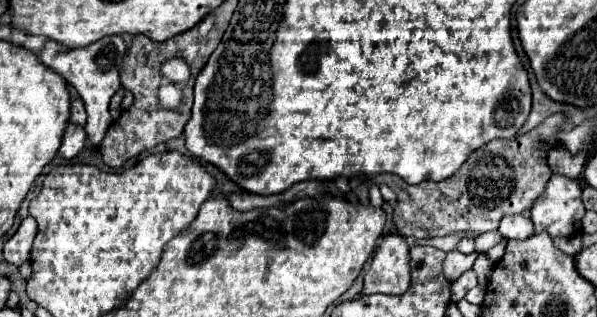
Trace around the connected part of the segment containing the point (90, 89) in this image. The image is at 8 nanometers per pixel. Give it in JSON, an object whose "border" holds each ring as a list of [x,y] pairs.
{"border":[[[106,36],[94,44],[88,44],[84,48],[74,48],[74,50],[48,40],[46,46],[42,48],[42,52],[38,54],[40,62],[44,62],[48,68],[52,68],[60,76],[64,76],[64,80],[68,84],[72,84],[78,90],[78,94],[82,96],[82,100],[86,104],[86,112],[88,112],[86,132],[88,132],[88,138],[92,140],[92,144],[96,144],[96,146],[102,142],[102,138],[112,122],[112,118],[108,114],[108,104],[110,104],[110,98],[122,88],[120,68],[122,68],[126,50],[128,50],[128,46],[122,36]]]}

